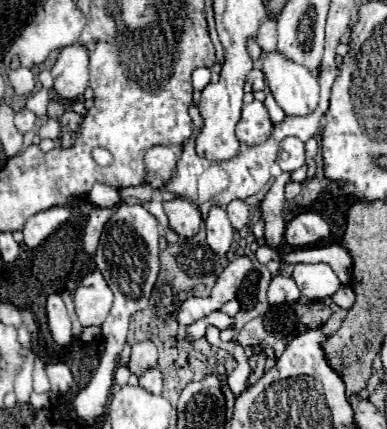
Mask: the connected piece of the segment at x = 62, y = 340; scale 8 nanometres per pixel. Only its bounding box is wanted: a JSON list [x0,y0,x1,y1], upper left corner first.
[46,293,72,345]

